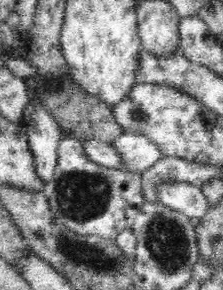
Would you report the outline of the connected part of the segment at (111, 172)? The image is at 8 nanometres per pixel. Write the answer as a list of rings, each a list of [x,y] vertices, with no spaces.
[[[70,135],[61,139],[53,178],[45,185],[43,193],[49,199],[54,218],[65,228],[79,236],[116,240],[120,232],[133,226],[145,204],[141,173],[121,172],[118,168],[107,168],[93,162],[85,156],[82,142]]]

